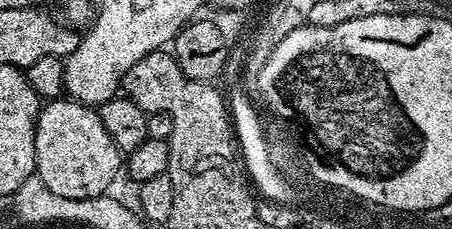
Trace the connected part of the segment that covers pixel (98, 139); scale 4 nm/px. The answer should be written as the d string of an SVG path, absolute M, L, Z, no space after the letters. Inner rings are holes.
M52 100L36 117L36 174L54 192L67 198L98 198L122 170L122 151L116 147L112 134L102 128L99 113L91 105L75 100Z

